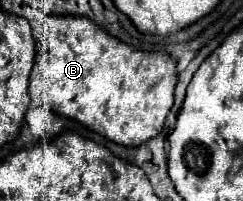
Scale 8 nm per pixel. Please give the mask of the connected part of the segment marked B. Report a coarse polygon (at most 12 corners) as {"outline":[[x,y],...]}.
{"outline":[[85,16],[33,26],[31,106],[121,146],[161,132],[175,58]]}

